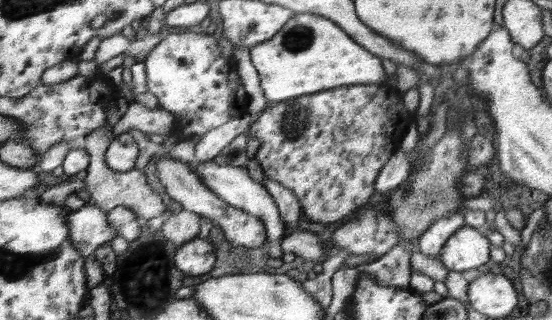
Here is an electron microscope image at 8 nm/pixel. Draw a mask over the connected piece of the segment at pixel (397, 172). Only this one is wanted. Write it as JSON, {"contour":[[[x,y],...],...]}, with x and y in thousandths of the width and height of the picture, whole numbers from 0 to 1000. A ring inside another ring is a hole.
{"contour":[[[717,469],[705,491],[701,513],[694,519],[679,566],[679,600],[696,616],[712,606],[712,597],[734,566],[743,544],[745,500],[736,488],[734,472]]]}

